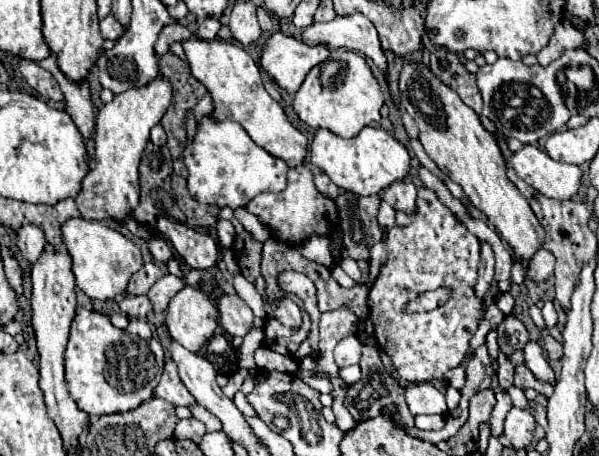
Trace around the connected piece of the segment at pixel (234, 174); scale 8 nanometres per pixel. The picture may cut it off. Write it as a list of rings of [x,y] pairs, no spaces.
[[[204,114],[198,122],[194,138],[184,148],[184,164],[188,168],[188,192],[200,204],[216,204],[218,208],[244,208],[260,192],[280,192],[286,188],[288,166],[272,156],[248,136],[248,132],[232,120],[214,120]]]

